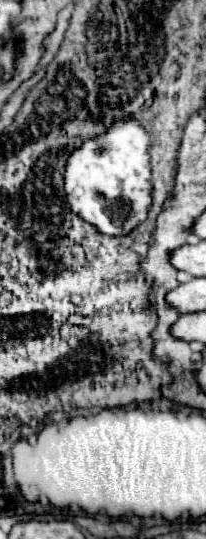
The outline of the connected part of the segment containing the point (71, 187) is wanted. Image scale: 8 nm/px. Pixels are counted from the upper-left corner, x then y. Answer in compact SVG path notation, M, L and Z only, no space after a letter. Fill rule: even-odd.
M114 120L106 132L76 146L64 166L66 202L80 220L104 236L126 236L152 206L152 162L150 134L138 120Z

